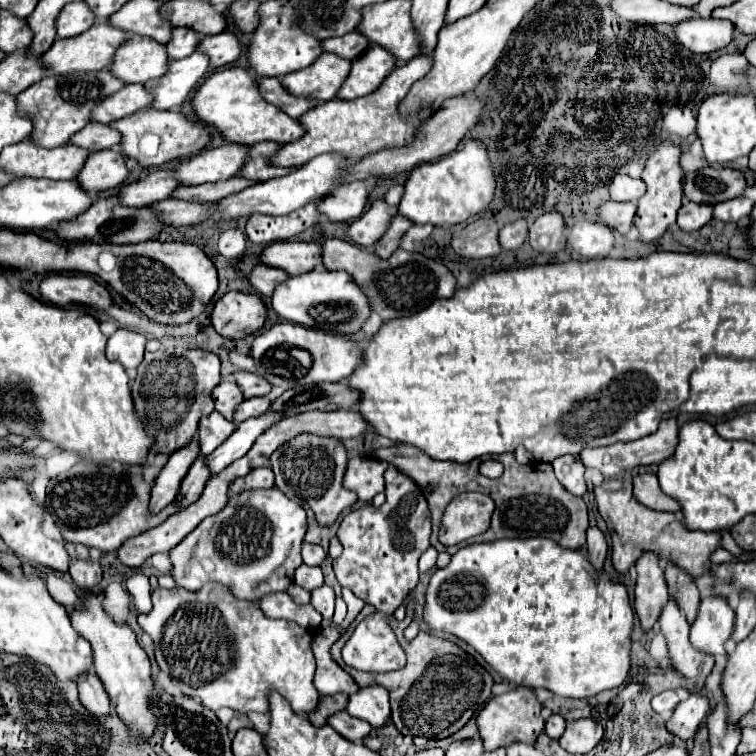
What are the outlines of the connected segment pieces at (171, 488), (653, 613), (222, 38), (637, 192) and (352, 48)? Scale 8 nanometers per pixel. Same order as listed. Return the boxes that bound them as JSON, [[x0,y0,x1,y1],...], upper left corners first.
[[148,439,200,515],[634,553,670,633],[198,33,240,69],[610,175,646,201],[320,31,368,61]]

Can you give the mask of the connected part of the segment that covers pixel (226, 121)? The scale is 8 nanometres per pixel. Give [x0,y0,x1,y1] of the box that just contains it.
[192,67,304,145]

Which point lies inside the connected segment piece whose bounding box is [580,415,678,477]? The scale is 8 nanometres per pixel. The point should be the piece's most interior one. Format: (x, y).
(612, 460)

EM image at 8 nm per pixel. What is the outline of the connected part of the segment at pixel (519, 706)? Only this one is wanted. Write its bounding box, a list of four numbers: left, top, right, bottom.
[476,687,544,751]

